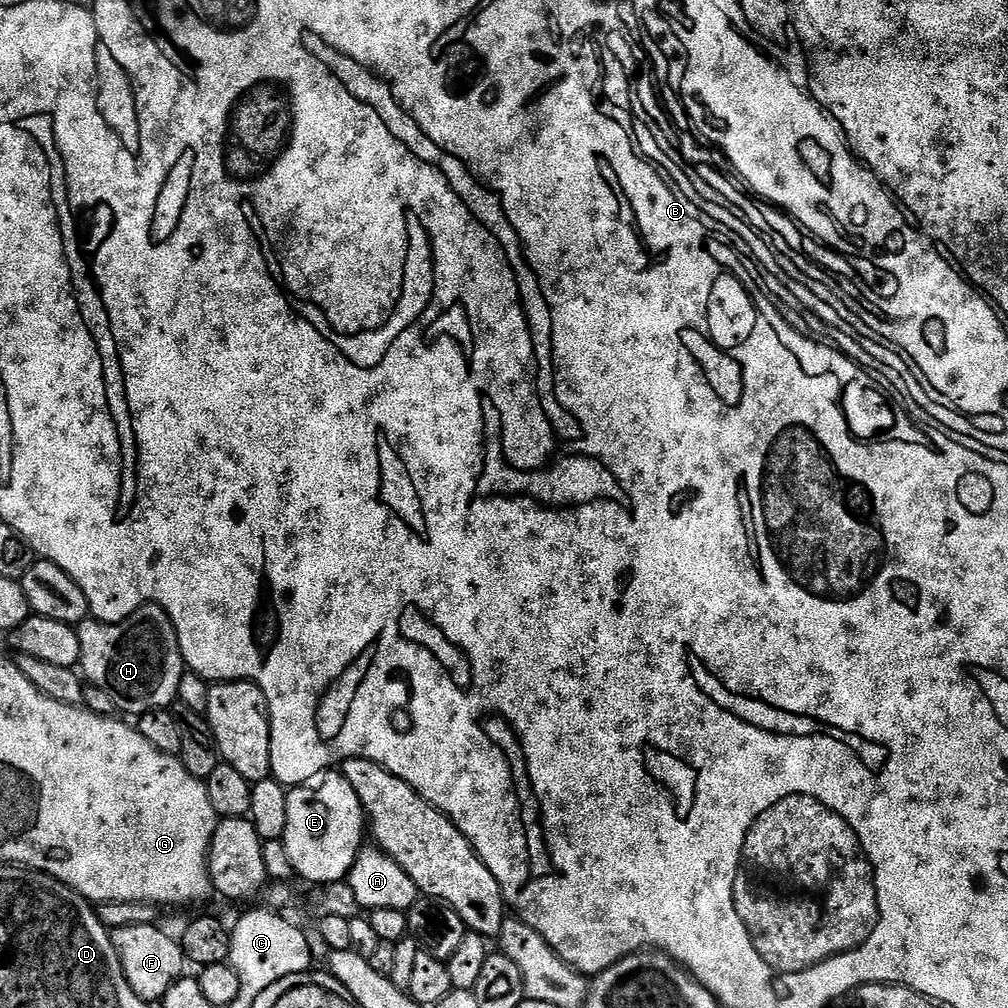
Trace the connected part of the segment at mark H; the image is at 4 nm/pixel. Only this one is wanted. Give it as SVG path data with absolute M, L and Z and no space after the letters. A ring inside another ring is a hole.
M157 604L140 605L122 622L103 624L89 618L78 625L80 634L79 671L89 685L102 690L117 709L124 712L149 712L177 703L179 684L186 673L180 657L180 644L170 618Z

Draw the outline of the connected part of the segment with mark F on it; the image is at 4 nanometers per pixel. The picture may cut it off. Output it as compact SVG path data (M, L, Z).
M155 923L138 926L122 926L111 929L112 945L122 962L122 970L126 982L130 982L130 990L138 994L138 998L149 1002L160 1002L166 990L185 975L186 957L180 941L175 935L167 936Z

